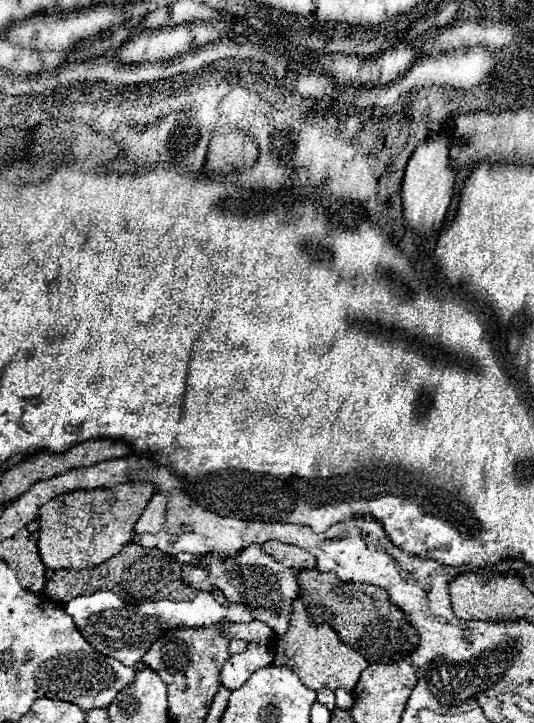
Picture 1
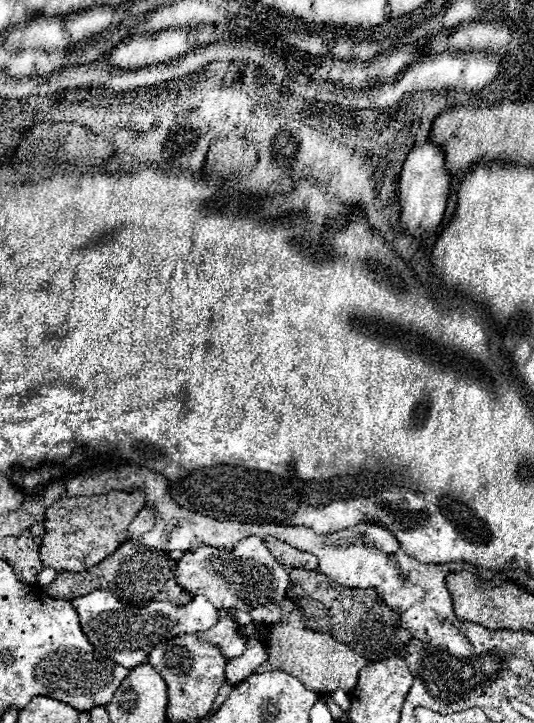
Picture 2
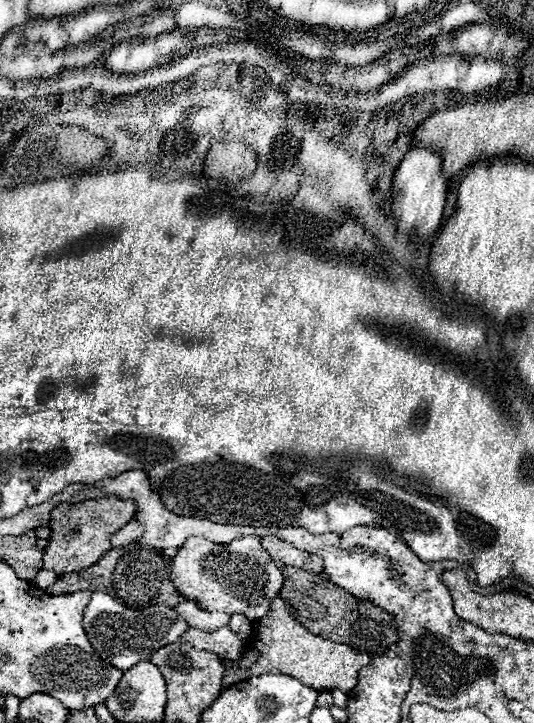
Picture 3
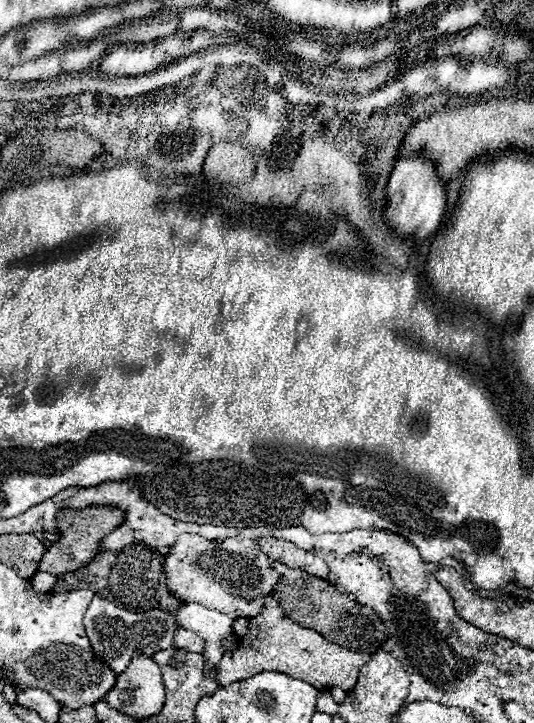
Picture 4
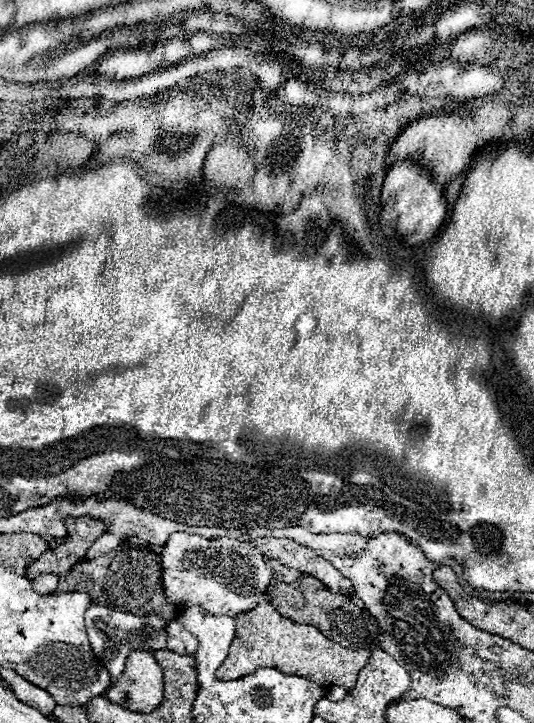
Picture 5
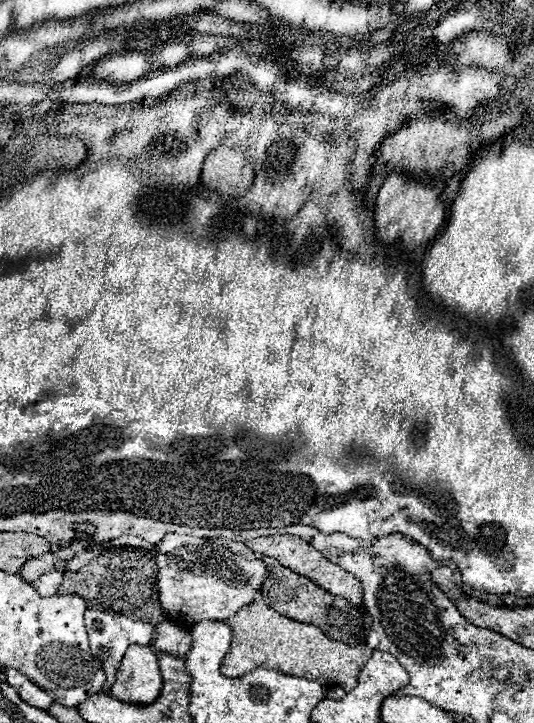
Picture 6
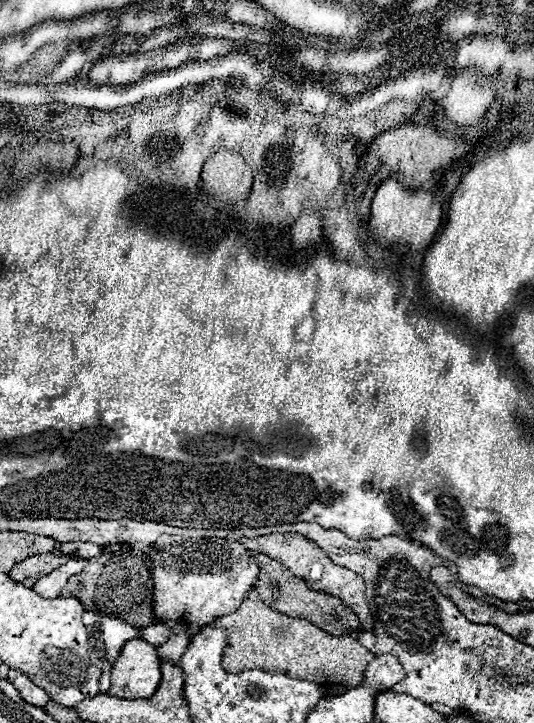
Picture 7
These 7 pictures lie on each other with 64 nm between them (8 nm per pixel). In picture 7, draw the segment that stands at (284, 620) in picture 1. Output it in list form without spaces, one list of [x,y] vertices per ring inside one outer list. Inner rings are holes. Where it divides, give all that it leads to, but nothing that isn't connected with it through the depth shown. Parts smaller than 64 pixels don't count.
[[[162,534],[150,546],[152,558],[152,600],[158,622],[172,628],[170,640],[156,648],[160,660],[178,662],[186,652],[194,632],[220,616],[238,610],[260,574],[258,562],[236,540],[228,538],[188,538]]]

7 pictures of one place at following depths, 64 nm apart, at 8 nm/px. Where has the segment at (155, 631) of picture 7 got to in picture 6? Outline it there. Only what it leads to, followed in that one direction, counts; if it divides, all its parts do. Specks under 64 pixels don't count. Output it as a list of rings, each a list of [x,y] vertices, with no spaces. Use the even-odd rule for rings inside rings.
[[[160,622],[158,624],[158,638],[150,646],[156,652],[170,652],[176,656],[184,656],[192,648],[192,634],[172,622]]]

